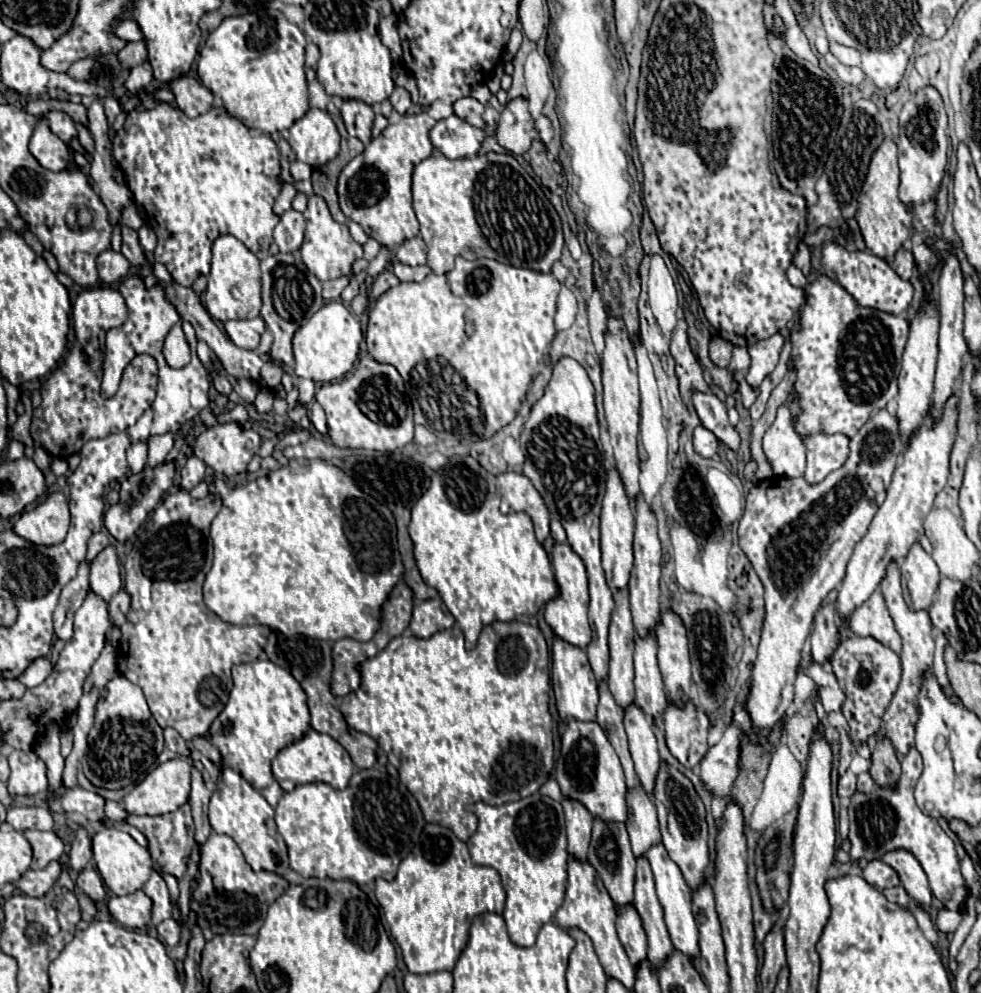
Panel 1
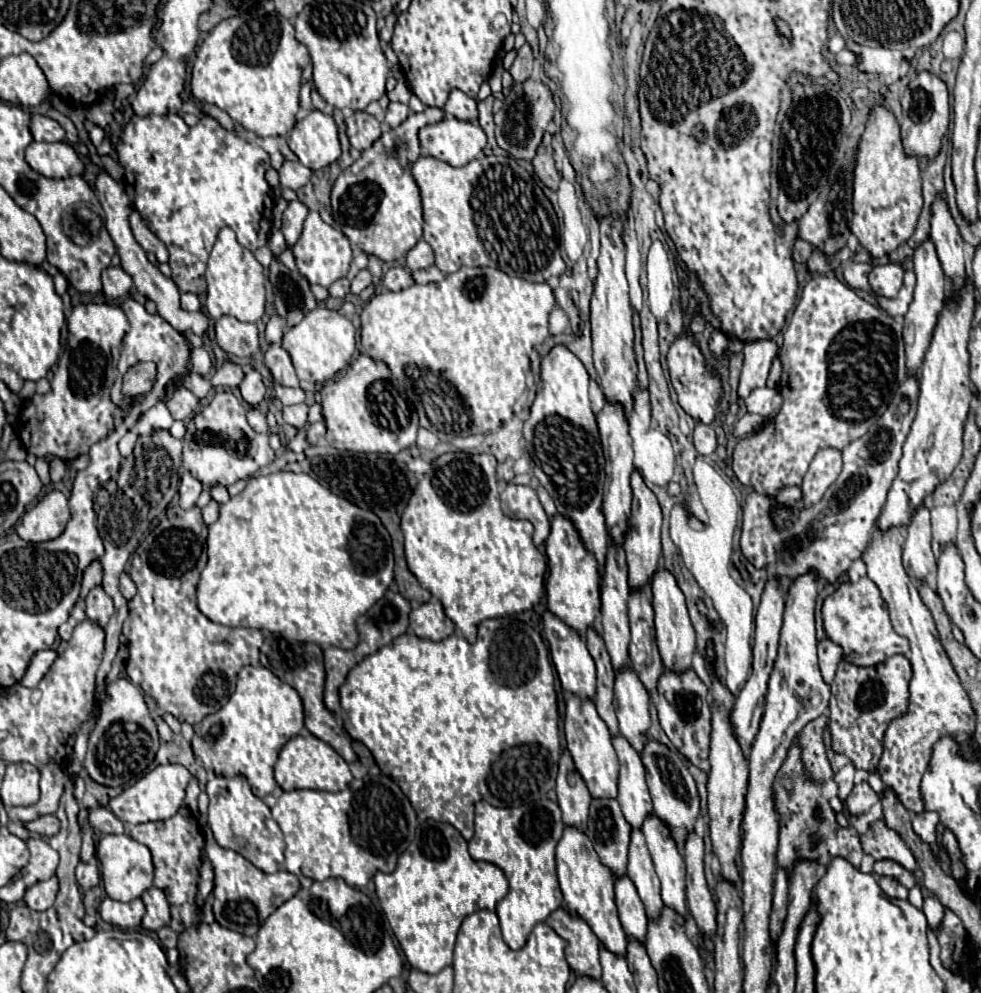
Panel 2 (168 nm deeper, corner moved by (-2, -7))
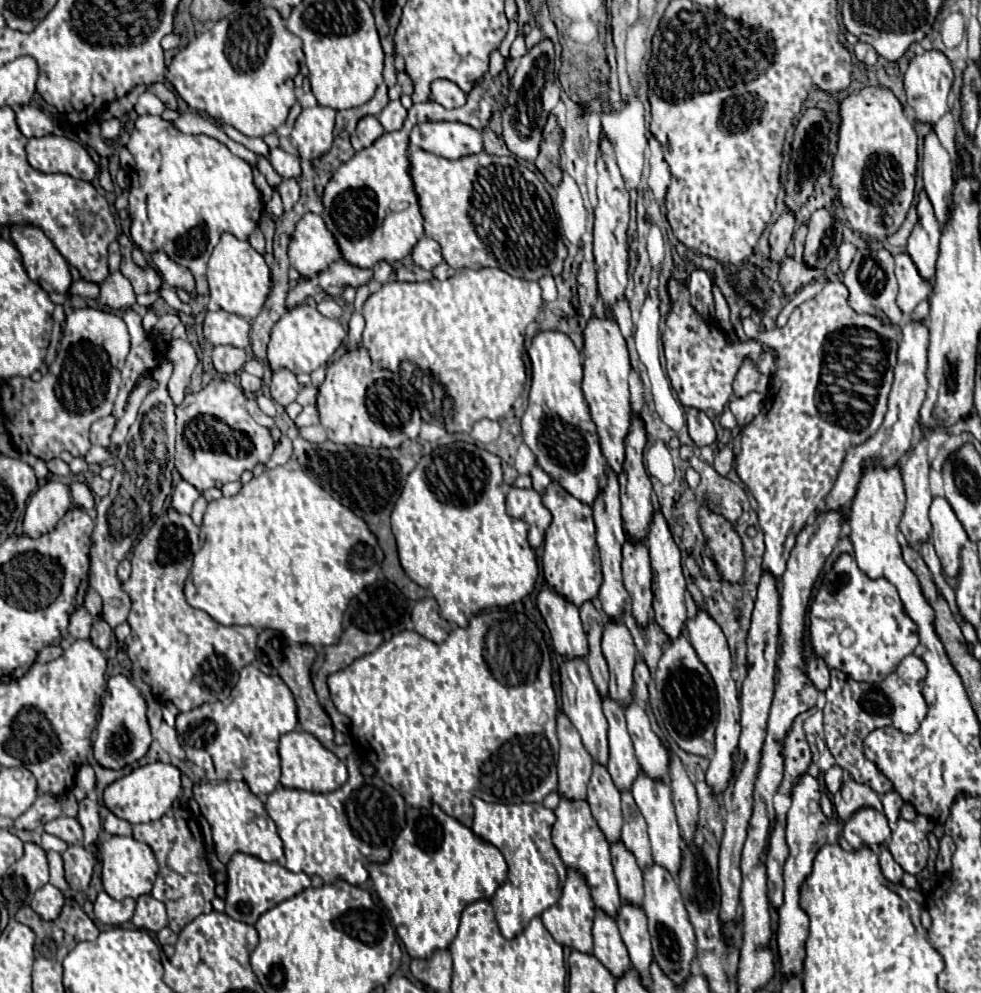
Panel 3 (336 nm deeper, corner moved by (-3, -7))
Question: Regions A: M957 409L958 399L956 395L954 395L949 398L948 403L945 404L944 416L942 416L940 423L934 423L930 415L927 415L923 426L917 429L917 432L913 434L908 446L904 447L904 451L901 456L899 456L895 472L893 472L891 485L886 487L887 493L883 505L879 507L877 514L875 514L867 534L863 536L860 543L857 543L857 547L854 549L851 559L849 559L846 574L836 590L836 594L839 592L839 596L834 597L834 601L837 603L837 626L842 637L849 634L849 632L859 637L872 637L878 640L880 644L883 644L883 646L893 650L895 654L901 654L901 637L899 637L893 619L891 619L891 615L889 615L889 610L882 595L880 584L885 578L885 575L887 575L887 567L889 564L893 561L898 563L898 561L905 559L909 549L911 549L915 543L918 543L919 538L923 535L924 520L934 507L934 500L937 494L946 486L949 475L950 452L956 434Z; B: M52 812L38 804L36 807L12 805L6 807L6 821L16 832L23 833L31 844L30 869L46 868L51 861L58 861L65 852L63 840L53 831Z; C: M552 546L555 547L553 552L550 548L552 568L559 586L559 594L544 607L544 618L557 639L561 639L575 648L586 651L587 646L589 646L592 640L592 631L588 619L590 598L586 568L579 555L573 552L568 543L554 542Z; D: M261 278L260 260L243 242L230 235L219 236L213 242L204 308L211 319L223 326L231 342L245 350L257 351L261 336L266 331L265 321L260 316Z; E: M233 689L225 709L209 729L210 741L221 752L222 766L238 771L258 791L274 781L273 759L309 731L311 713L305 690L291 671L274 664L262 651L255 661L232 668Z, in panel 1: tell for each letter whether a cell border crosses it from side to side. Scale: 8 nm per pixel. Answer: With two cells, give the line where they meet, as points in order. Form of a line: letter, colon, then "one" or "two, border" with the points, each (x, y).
A: two, border (879, 589), (877, 588), (848, 618), (848, 628), (850, 631)
B: two, border (52, 830), (30, 828), (22, 832)
C: one
D: two, border (259, 315), (250, 318), (229, 319), (222, 325)
E: one

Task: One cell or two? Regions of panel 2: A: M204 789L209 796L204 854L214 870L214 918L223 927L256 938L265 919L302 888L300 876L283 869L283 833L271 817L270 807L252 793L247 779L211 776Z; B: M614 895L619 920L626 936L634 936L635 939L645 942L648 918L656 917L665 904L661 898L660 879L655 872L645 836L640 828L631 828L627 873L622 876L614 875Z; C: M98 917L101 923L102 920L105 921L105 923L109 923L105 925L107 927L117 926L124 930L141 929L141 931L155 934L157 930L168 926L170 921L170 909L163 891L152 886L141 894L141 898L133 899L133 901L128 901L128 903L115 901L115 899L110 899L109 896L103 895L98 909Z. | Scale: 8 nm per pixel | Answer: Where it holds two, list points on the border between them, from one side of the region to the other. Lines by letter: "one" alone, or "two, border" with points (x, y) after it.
A: two, border (207, 827), (218, 844), (225, 848), (237, 850), (263, 871), (270, 873), (282, 869)
B: two, border (626, 874), (636, 888), (638, 897), (649, 916)
C: two, border (140, 898), (145, 909), (140, 920), (140, 928)

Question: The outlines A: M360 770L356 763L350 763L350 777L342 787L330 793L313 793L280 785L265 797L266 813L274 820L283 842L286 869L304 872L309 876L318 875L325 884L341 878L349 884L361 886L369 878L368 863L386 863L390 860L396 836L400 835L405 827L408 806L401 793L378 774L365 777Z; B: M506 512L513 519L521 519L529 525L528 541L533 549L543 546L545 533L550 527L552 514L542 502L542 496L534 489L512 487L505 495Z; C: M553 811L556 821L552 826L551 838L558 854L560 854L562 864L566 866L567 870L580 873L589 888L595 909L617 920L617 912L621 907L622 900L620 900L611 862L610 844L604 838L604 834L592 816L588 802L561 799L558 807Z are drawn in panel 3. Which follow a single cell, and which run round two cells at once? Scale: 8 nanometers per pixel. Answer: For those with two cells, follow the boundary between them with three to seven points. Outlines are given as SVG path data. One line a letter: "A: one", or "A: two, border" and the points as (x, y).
A: one
B: one
C: one

